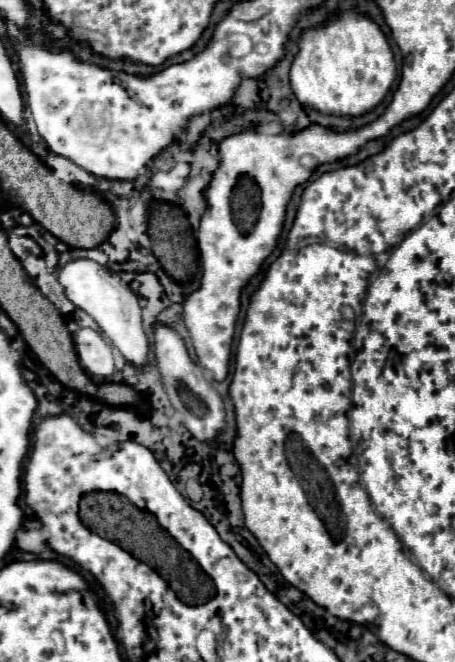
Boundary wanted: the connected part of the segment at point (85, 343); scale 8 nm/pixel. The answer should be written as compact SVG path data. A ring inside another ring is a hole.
M90 328L77 331L75 349L77 349L81 367L95 383L111 381L111 375L115 373L113 351L111 351L111 345L99 333L95 333Z

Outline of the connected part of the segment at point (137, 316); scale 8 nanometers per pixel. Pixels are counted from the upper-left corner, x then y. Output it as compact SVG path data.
M77 259L69 265L63 265L59 269L59 281L65 287L65 295L69 301L73 301L77 307L81 307L87 315L91 315L103 337L121 351L121 355L133 365L133 367L143 367L147 363L149 355L149 339L143 329L143 317L141 317L141 307L135 297L135 293L129 289L127 283L119 279L117 273L111 273L109 269L101 267L95 261L89 259Z

